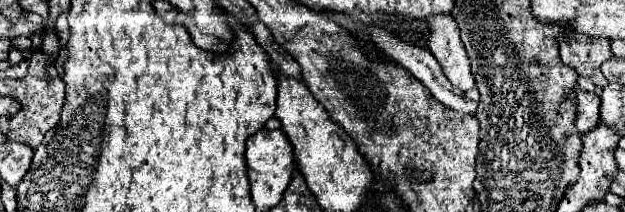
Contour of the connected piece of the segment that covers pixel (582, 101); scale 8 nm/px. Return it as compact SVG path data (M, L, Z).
M577 88L577 118L575 126L579 134L587 134L599 126L599 96L595 92L585 92Z

